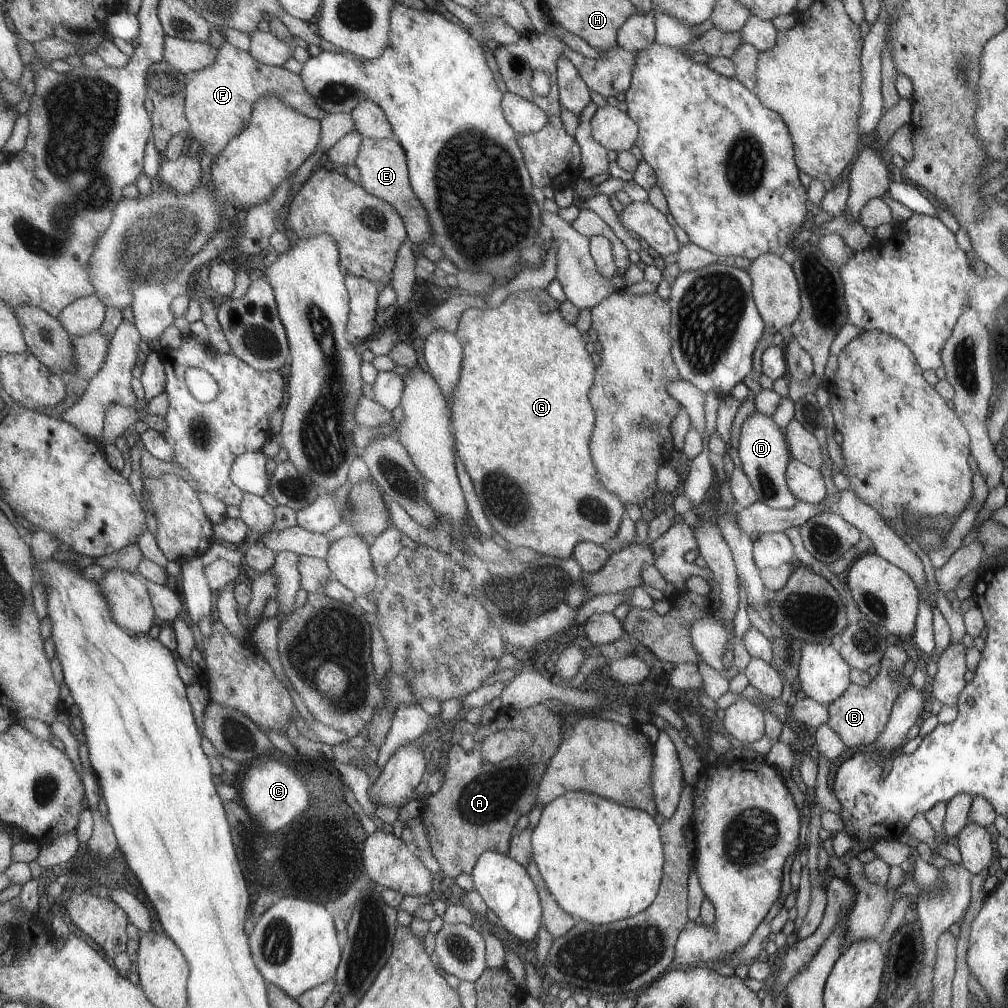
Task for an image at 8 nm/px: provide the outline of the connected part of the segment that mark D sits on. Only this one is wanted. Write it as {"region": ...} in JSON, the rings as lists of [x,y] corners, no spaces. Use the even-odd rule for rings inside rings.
{"region":[[[753,412],[742,423],[738,444],[739,457],[743,470],[751,479],[755,491],[760,494],[760,501],[771,509],[790,509],[800,501],[792,494],[791,487],[786,484],[786,466],[790,460],[788,444],[784,440],[782,429],[772,420],[772,415]]]}

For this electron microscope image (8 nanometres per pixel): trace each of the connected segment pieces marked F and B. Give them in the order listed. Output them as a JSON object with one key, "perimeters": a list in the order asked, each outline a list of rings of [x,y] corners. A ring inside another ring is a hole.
{"perimeters":[[[[228,43],[217,49],[214,64],[187,73],[186,76],[186,115],[191,124],[188,135],[198,141],[201,153],[208,154],[212,161],[220,156],[224,146],[228,145],[232,138],[238,136],[250,124],[252,110],[262,98],[276,96],[300,114],[313,119],[322,120],[326,116],[319,103],[314,102],[315,96],[308,92],[302,75],[284,67],[258,62],[249,52]]],[[[889,644],[884,652],[884,658],[878,663],[880,672],[872,678],[870,686],[862,688],[851,683],[842,697],[832,702],[831,705],[827,705],[829,718],[826,724],[840,736],[846,747],[866,746],[866,744],[873,743],[884,732],[886,724],[890,722],[896,698],[900,696],[902,690],[911,686],[910,680],[902,674],[902,668],[908,660],[909,657],[904,648]],[[892,674],[900,674],[898,680],[894,680]]]]}

